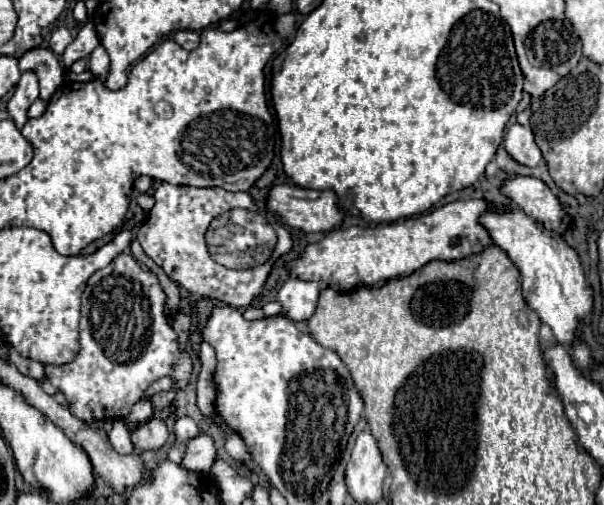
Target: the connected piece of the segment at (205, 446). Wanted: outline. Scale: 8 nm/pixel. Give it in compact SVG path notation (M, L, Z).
M200 432L198 436L194 436L188 444L186 444L186 454L182 460L182 466L186 470L210 470L212 464L216 460L216 448L214 448L214 440L210 434Z

